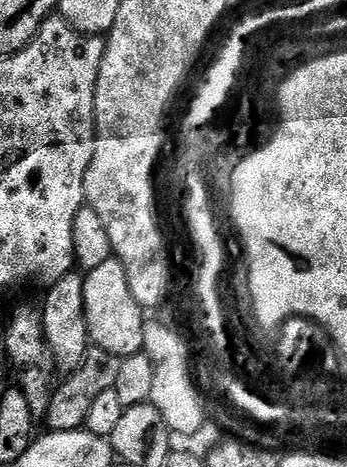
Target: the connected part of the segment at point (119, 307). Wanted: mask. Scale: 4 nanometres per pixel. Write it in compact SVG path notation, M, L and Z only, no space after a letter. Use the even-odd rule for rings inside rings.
M111 257L107 260L107 264L99 264L99 268L88 271L84 279L85 319L90 343L120 359L142 353L145 345L143 328L147 321L147 314L141 309L135 296L131 296L131 288L127 284L123 264L118 262L116 257Z

